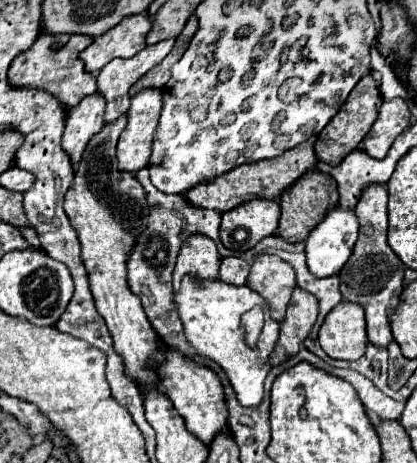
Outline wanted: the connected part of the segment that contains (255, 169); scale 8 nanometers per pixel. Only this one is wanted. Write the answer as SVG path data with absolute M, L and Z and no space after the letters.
M316 137L306 139L304 143L296 145L294 149L286 151L284 155L276 159L266 159L266 161L256 161L256 163L246 163L234 167L230 173L224 173L222 177L214 177L214 181L206 181L202 185L196 185L190 189L190 193L184 193L184 199L192 203L194 207L202 209L214 209L214 211L230 211L238 207L240 203L246 203L250 199L278 199L278 193L282 193L290 183L294 183L300 175L316 167L316 155L314 155L314 141Z

